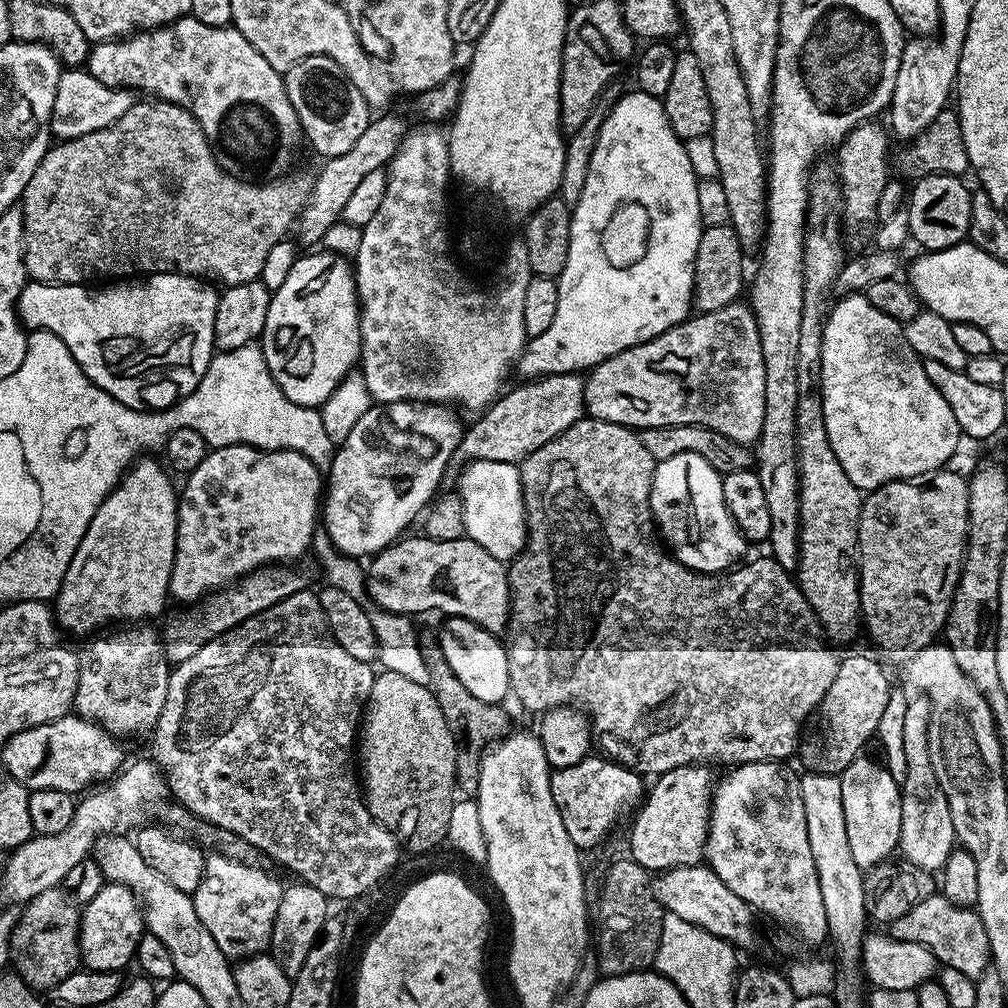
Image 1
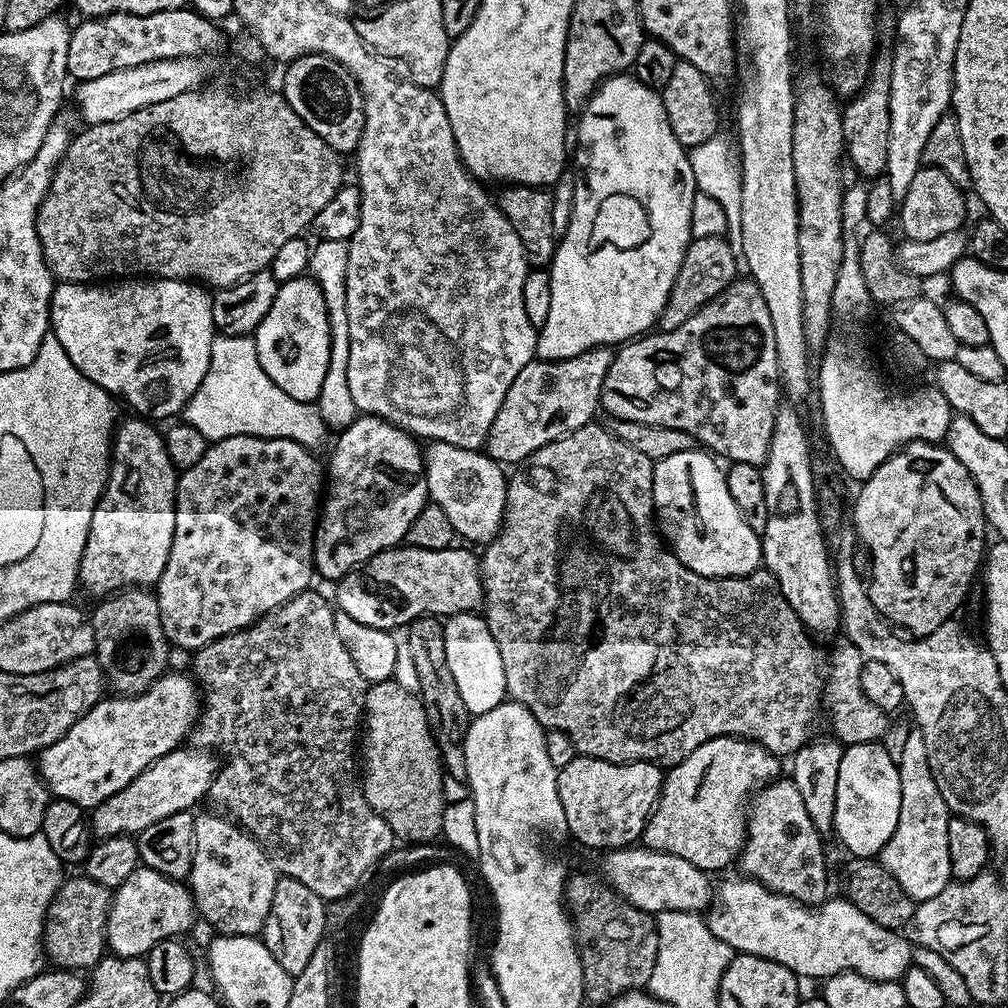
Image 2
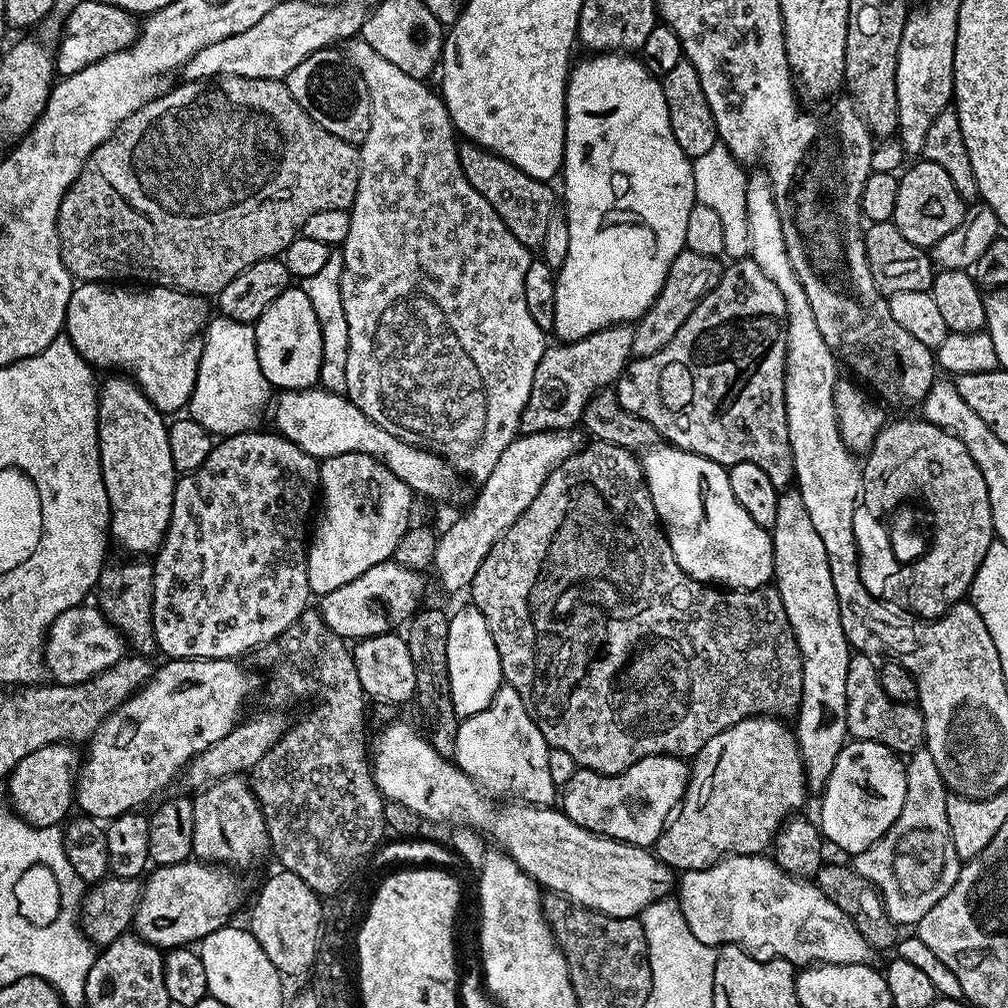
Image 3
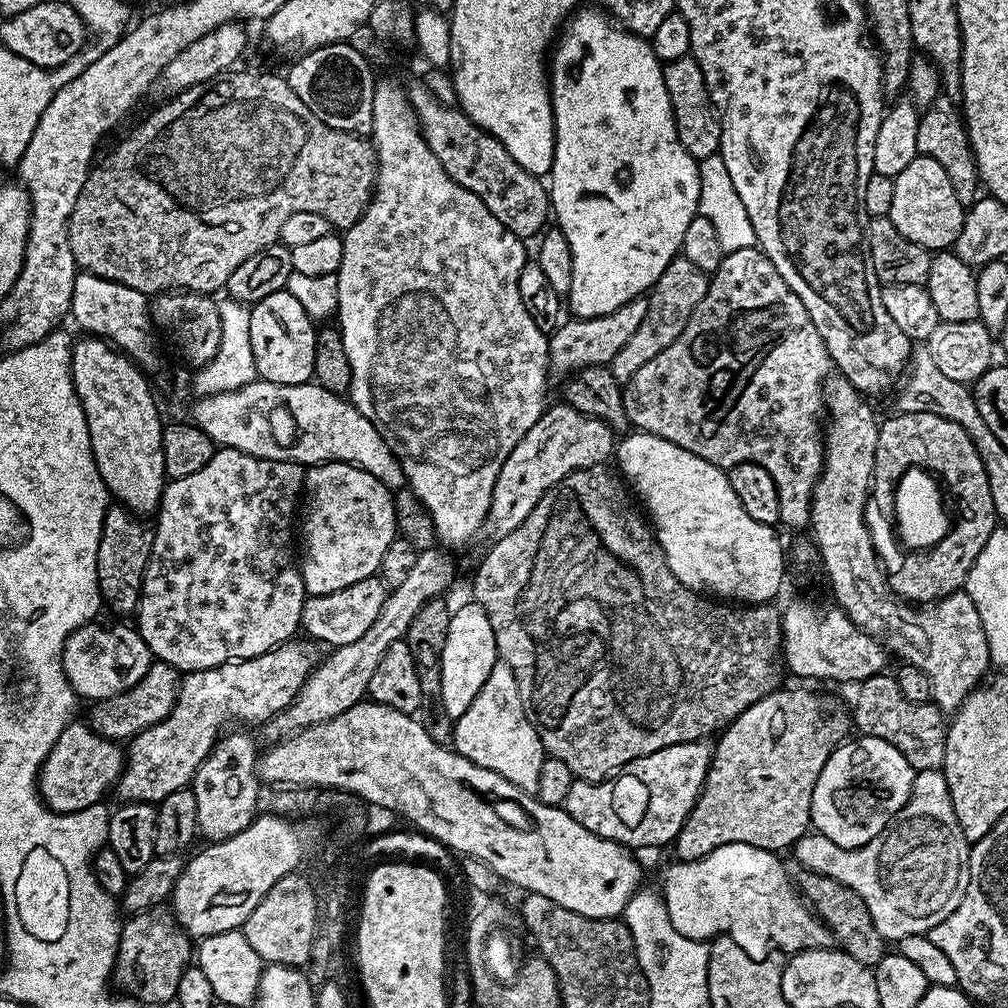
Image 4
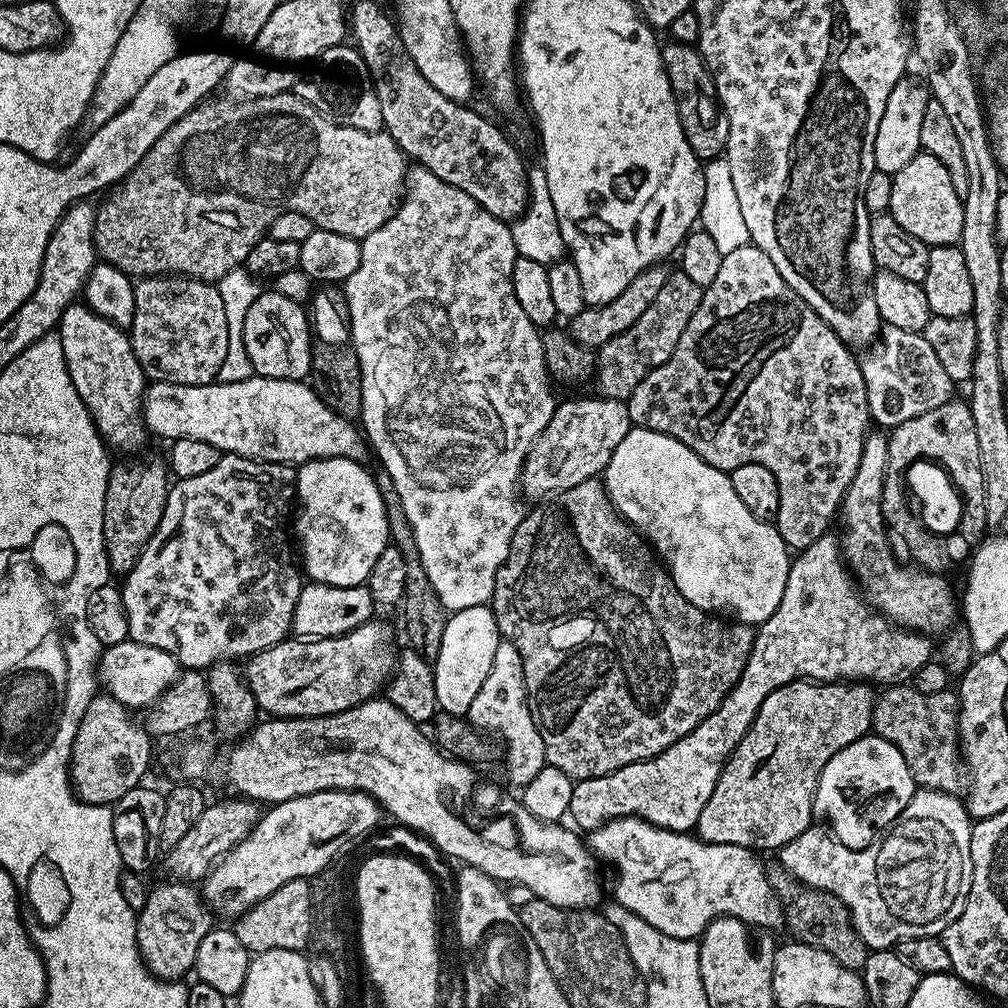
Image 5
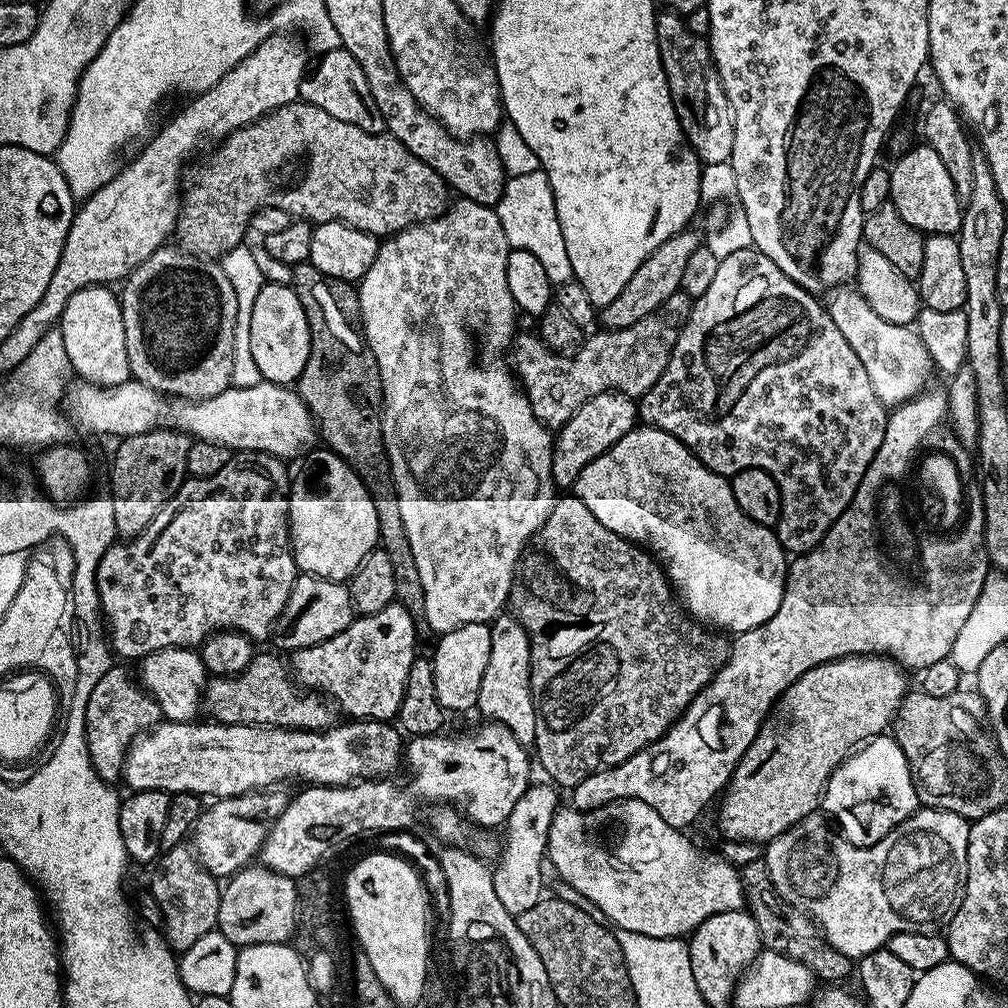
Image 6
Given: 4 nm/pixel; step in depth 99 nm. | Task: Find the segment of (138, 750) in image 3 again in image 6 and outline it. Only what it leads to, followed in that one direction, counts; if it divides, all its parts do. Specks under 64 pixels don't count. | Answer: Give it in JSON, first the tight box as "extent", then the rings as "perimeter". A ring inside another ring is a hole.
{"extent":[291,602,418,721],"perimeter":[[[395,602],[378,610],[378,614],[357,615],[352,624],[334,634],[334,638],[291,653],[294,679],[301,689],[323,694],[345,712],[345,717],[395,721],[400,715],[402,694],[406,694],[410,666],[418,659],[416,624],[417,617]]]}

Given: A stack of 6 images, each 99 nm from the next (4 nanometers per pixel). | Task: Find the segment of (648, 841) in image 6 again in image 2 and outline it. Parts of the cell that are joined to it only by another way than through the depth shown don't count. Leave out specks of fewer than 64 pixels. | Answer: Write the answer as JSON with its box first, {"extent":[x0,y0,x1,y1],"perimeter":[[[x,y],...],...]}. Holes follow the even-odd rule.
{"extent":[706,879,913,982],"perimeter":[[[739,879],[728,880],[721,888],[719,885],[714,896],[714,907],[706,916],[714,935],[722,938],[722,942],[726,942],[737,953],[745,956],[765,956],[767,960],[786,966],[797,978],[809,976],[817,982],[840,972],[857,972],[871,980],[900,980],[906,969],[913,967],[913,941],[895,928],[878,926],[874,918],[866,918],[866,914],[862,914],[862,910],[858,910],[858,906],[851,904],[848,899],[829,898],[823,904],[809,906],[791,900],[789,896],[772,892],[757,880]]]}

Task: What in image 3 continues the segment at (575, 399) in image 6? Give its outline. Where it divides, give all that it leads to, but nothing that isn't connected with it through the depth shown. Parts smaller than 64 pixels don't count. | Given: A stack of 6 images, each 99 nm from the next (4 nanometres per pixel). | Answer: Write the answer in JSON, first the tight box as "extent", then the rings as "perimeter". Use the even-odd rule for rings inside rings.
{"extent":[633,250,722,357],"perimeter":[[[687,250],[679,252],[674,262],[670,262],[670,270],[666,274],[666,282],[662,282],[658,298],[654,298],[643,316],[635,321],[633,357],[658,354],[658,350],[662,350],[662,346],[666,346],[666,342],[670,342],[670,338],[674,338],[674,334],[682,330],[682,322],[686,322],[686,318],[694,314],[698,302],[702,302],[702,298],[706,298],[706,294],[710,294],[710,290],[718,286],[722,271],[720,263],[714,256],[694,254]]]}

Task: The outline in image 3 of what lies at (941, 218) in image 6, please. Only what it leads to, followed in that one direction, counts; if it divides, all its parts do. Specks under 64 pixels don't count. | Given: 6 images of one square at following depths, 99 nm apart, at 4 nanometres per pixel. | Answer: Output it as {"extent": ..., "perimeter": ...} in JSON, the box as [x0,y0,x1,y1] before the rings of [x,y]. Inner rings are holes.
{"extent":[891,158,966,250],"perimeter":[[[923,158],[910,164],[903,169],[900,176],[898,199],[891,223],[896,225],[896,229],[902,234],[902,238],[906,238],[906,242],[914,242],[914,246],[928,250],[938,242],[938,238],[950,234],[954,226],[964,221],[966,202],[954,186],[950,174],[942,170],[942,166]]]}

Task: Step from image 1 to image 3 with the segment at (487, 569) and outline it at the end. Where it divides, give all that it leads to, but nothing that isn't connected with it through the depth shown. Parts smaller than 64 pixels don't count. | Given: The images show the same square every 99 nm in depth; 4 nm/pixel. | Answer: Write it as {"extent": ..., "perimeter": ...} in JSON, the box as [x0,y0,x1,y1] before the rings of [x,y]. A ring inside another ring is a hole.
{"extent":[318,560,424,641],"perimeter":[[[383,560],[378,566],[370,566],[366,574],[354,578],[354,582],[346,582],[346,586],[338,586],[338,590],[330,590],[325,596],[319,597],[318,611],[320,617],[334,630],[334,634],[344,637],[345,641],[364,640],[367,636],[380,636],[383,632],[399,629],[405,622],[412,619],[421,607],[420,599],[424,596],[424,580],[419,571],[410,570],[397,564],[395,560]]]}

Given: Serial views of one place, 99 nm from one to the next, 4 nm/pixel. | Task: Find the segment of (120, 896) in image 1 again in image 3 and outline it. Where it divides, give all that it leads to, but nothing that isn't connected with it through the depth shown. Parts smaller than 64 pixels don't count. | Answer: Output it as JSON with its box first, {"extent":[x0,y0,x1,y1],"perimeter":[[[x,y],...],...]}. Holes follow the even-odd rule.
{"extent":[134,858,240,950],"perimeter":[[[189,858],[181,864],[162,864],[153,867],[151,872],[143,881],[134,919],[135,935],[142,937],[148,944],[161,950],[192,946],[206,938],[206,934],[219,928],[227,928],[233,923],[232,915],[240,908],[240,884],[232,877],[235,875],[231,871]]]}

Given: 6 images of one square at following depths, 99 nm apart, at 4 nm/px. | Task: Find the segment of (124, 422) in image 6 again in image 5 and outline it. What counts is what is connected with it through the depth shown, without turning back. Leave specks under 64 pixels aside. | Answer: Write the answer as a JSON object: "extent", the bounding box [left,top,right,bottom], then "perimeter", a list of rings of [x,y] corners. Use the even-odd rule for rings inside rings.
{"extent":[142,374,366,466],"perimeter":[[[255,374],[242,382],[213,382],[202,386],[157,380],[147,385],[142,397],[142,415],[144,426],[153,437],[165,436],[168,442],[178,438],[202,438],[202,442],[210,442],[210,446],[222,454],[245,456],[251,460],[269,460],[271,464],[299,466],[308,460],[339,456],[359,461],[365,459],[366,440],[361,429],[349,417],[339,416],[330,410],[315,387],[304,380],[279,380]]]}

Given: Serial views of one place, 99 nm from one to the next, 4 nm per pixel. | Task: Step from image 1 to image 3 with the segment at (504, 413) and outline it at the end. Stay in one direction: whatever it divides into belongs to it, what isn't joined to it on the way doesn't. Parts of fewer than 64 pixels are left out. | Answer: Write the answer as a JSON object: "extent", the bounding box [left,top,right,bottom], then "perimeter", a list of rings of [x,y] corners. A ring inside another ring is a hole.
{"extent":[520,324,634,433],"perimeter":[[[612,324],[586,338],[553,345],[553,348],[552,345],[545,347],[538,370],[534,370],[534,386],[520,419],[525,433],[575,429],[584,419],[586,402],[590,402],[594,393],[615,385],[616,379],[628,367],[634,346],[634,327],[632,324]]]}

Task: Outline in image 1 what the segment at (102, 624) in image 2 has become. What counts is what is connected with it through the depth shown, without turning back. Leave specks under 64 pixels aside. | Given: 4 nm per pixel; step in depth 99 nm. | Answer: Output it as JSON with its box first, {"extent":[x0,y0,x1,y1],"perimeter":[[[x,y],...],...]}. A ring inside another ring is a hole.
{"extent":[74,626,170,738],"perimeter":[[[128,626],[125,632],[116,632],[113,636],[101,635],[87,641],[84,652],[80,656],[80,673],[78,674],[78,690],[74,703],[75,715],[84,720],[92,720],[105,728],[111,736],[125,738],[131,732],[151,733],[158,718],[162,714],[162,706],[166,706],[166,690],[168,689],[168,673],[170,665],[164,654],[162,636],[159,631],[148,626]]]}

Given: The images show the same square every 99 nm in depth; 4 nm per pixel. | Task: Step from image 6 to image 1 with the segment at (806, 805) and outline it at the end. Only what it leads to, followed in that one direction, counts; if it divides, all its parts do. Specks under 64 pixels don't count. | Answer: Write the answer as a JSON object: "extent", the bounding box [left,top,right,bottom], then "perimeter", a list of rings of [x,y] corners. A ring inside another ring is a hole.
{"extent":[627,763,714,874],"perimeter":[[[703,763],[687,764],[659,773],[647,789],[638,811],[631,817],[627,855],[649,873],[659,874],[704,860],[714,791],[714,776],[712,780],[712,772],[708,768],[711,767]]]}

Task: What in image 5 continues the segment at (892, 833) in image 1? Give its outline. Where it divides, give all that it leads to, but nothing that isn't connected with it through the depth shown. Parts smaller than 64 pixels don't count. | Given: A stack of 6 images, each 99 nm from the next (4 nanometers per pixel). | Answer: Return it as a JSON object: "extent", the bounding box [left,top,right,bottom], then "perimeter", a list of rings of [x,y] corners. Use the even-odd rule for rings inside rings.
{"extent":[814,734,918,848],"perimeter":[[[869,734],[846,746],[846,750],[838,750],[838,754],[834,754],[830,762],[826,762],[816,787],[814,812],[817,817],[825,816],[828,819],[827,827],[832,835],[841,840],[847,848],[866,848],[877,839],[881,830],[887,829],[900,817],[917,790],[918,786],[906,766],[906,758],[902,758],[897,748],[881,736]]]}

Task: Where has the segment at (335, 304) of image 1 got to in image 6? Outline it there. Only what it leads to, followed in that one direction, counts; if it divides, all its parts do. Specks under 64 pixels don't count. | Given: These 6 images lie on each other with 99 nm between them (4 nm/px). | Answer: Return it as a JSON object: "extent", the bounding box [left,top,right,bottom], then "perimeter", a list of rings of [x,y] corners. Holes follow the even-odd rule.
{"extent":[250,282,312,386],"perimeter":[[[265,282],[258,298],[254,298],[250,314],[250,354],[254,354],[254,363],[267,383],[292,386],[300,379],[310,358],[312,331],[296,289],[284,284]]]}

